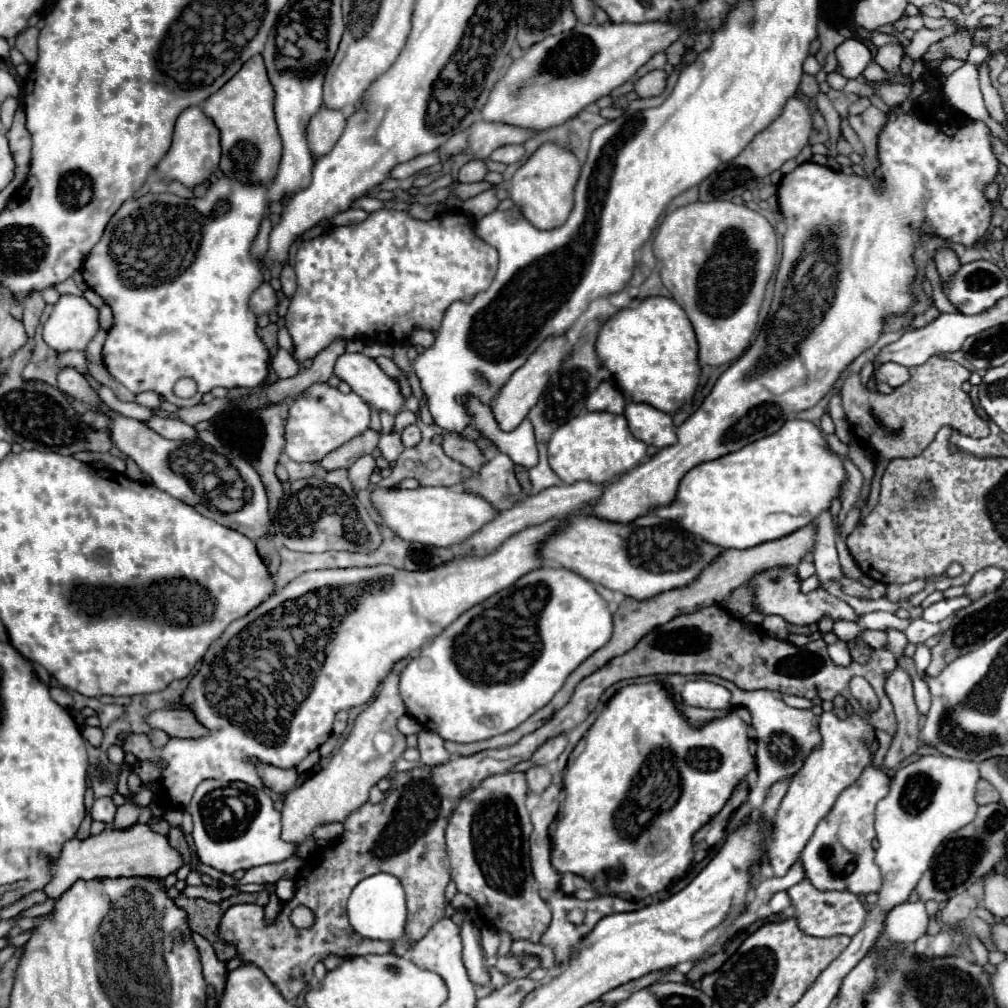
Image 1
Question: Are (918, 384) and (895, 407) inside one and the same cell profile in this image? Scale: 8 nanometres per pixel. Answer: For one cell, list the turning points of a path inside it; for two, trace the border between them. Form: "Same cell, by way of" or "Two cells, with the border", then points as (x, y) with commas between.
Same cell, by way of (912, 409)

